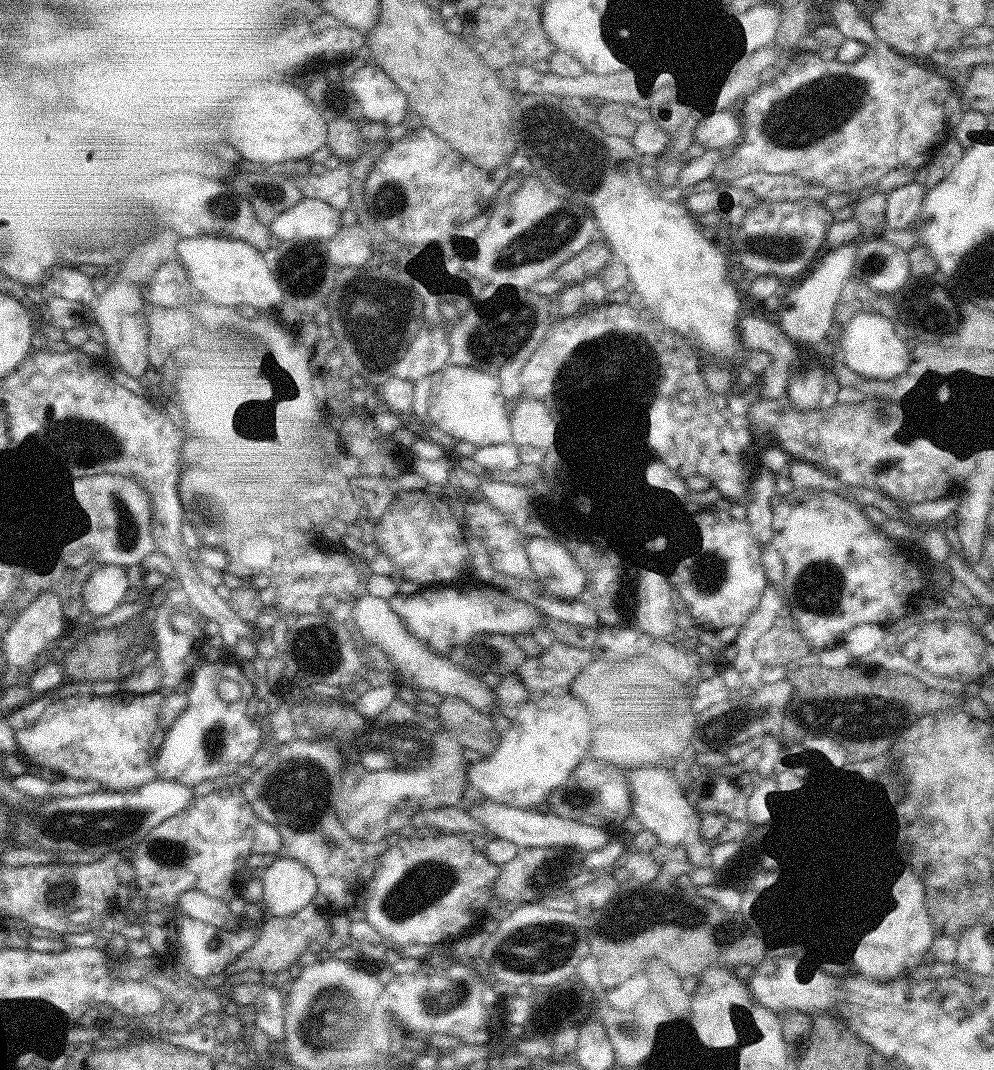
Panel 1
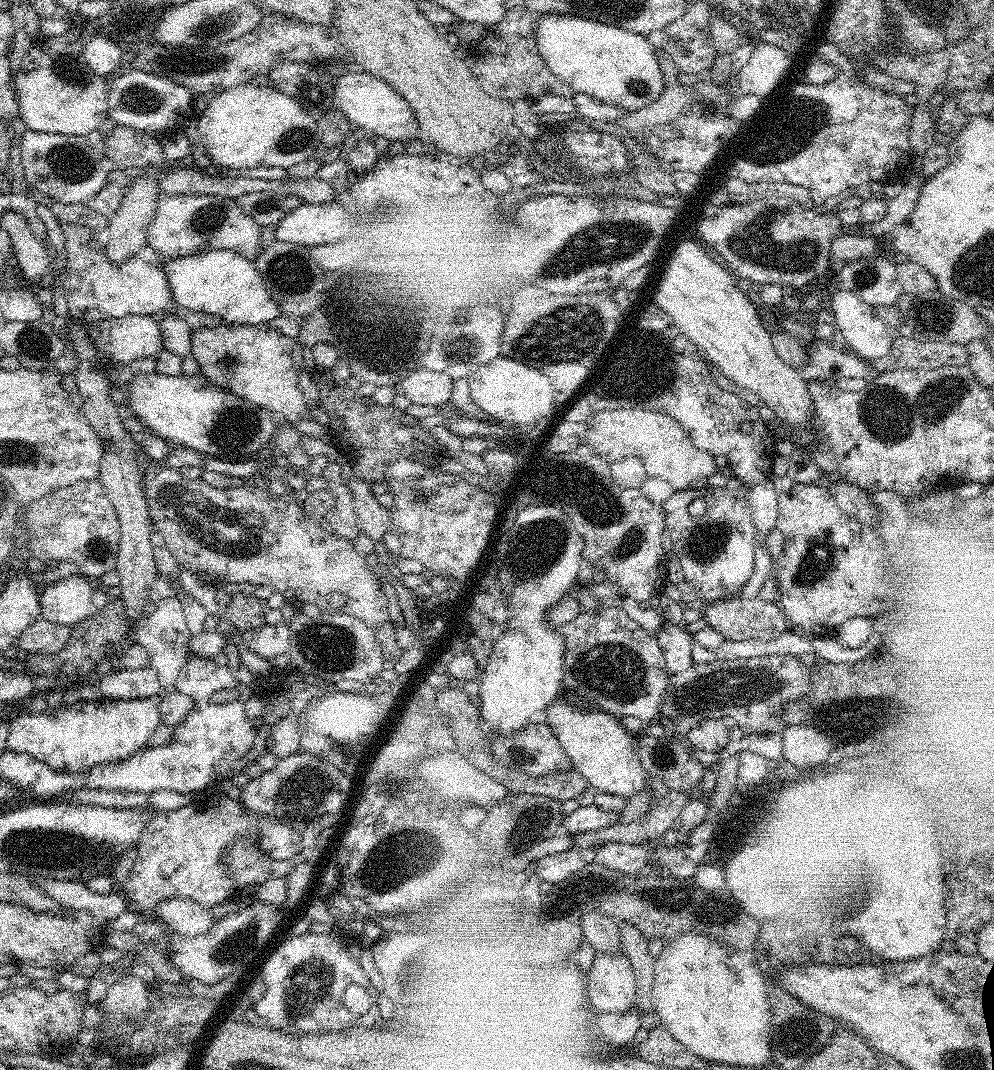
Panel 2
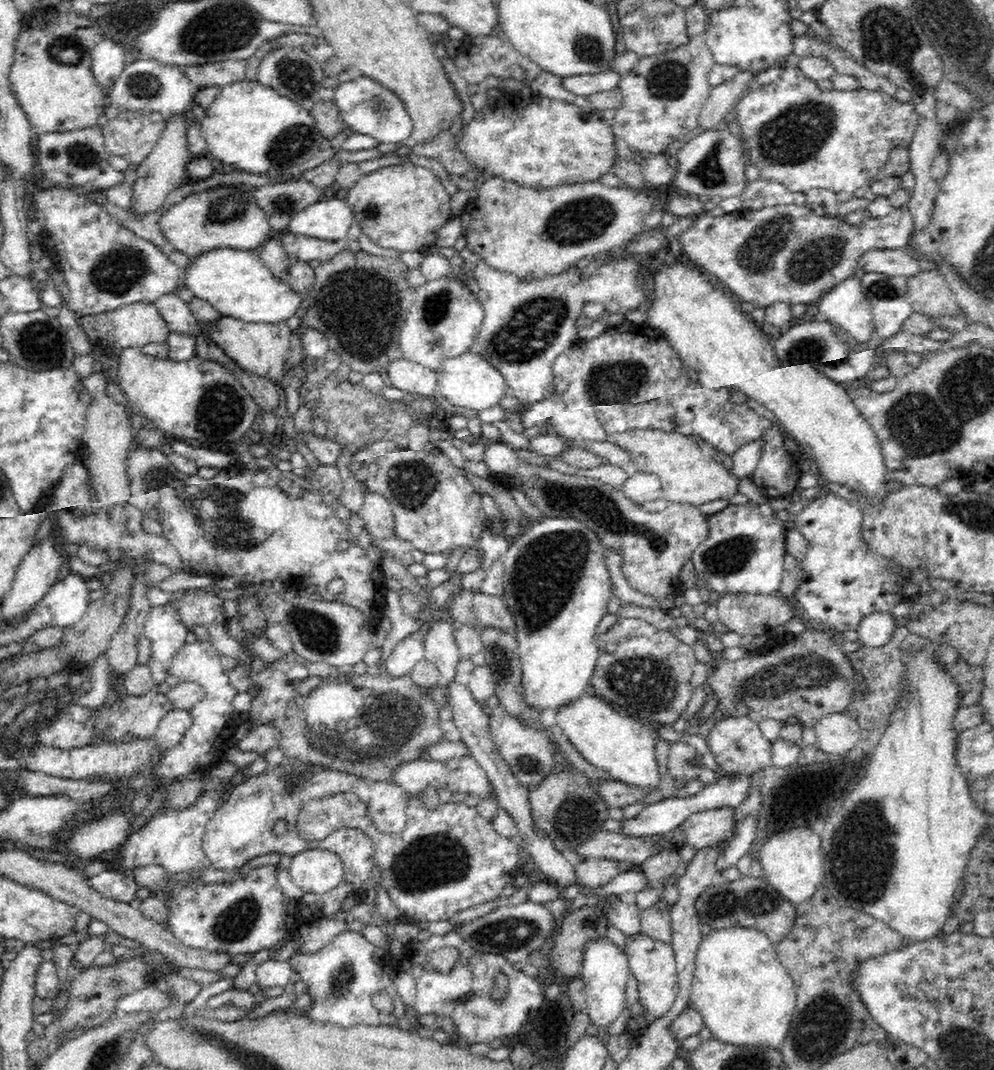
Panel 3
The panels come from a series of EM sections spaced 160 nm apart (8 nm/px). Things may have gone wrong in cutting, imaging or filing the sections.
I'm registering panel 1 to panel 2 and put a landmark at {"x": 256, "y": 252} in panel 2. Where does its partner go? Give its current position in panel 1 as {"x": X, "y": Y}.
{"x": 275, "y": 242}

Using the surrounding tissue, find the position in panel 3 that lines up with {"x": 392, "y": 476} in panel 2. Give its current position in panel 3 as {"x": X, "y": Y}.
{"x": 396, "y": 461}

